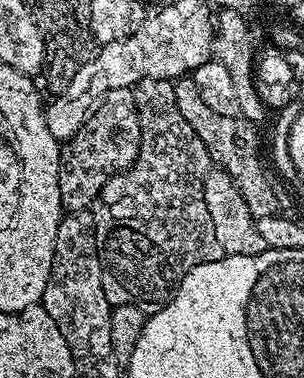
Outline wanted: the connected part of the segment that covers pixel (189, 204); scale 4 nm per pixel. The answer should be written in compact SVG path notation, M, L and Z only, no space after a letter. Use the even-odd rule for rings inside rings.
M144 79L139 81L136 87L132 88L135 97L135 105L139 113L139 125L141 126L141 152L137 154L137 160L127 170L120 175L111 177L107 185L103 185L101 192L97 194L95 204L95 246L97 249L97 259L101 262L101 288L105 291L105 300L113 307L136 303L138 305L161 305L170 298L171 289L177 284L188 271L195 269L195 265L203 265L207 261L219 261L225 258L223 245L219 245L219 240L215 237L215 225L211 221L211 213L207 213L207 201L203 197L203 185L207 173L211 169L211 160L203 141L199 141L199 133L191 125L187 125L187 120L183 118L183 113L179 113L179 105L175 105L175 89L173 83L168 79Z

